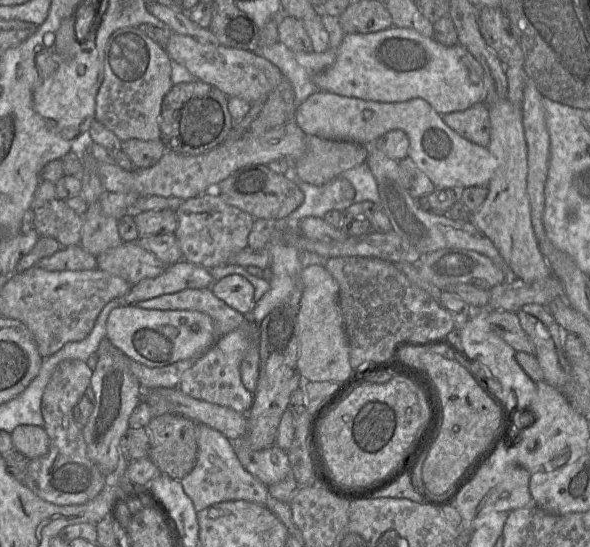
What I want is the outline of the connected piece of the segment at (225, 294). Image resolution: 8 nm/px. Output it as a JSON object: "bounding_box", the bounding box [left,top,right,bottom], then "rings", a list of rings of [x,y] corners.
{"bounding_box":[210,274,255,315],"rings":[[[238,274],[215,281],[210,289],[217,298],[243,315],[248,315],[255,305],[254,287]]]}

